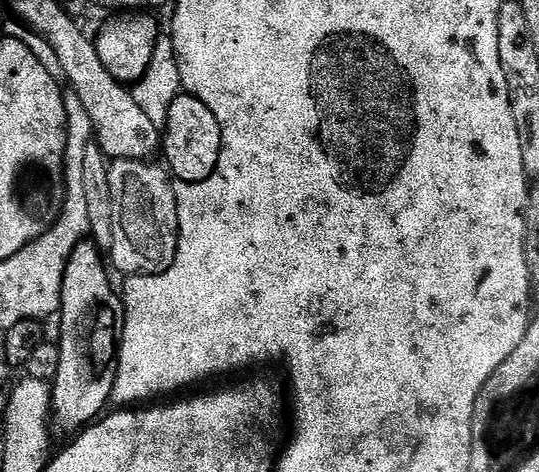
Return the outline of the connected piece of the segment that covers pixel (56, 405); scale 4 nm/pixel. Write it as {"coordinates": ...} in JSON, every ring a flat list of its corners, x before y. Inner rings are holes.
{"coordinates":[[93,241,78,245,62,286,62,360,58,378,52,384,52,409,58,413,59,425,74,432,91,426,107,410,105,407,111,406,114,386,118,384,126,307,119,288,110,280,111,268,102,256,104,251]]}

